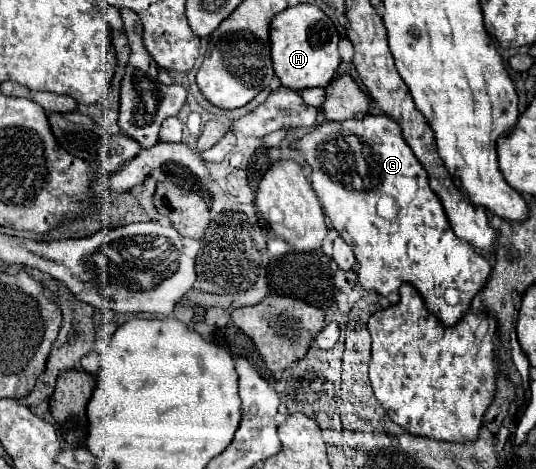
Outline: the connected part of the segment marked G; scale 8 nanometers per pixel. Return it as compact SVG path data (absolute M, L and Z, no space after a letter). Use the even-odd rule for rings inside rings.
M366 115L364 119L342 123L326 121L304 135L294 147L304 153L306 163L312 167L310 183L326 217L338 235L352 247L360 263L360 285L376 291L394 305L400 301L400 285L410 283L422 295L426 309L434 313L442 325L456 325L470 309L474 295L486 285L492 267L470 247L470 243L458 239L450 229L442 203L428 185L428 173L402 137L402 127L388 115Z

